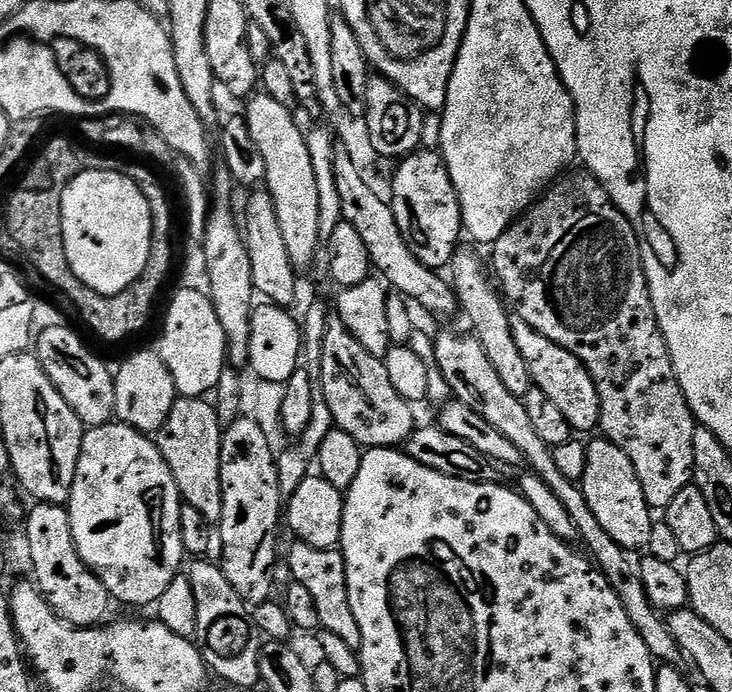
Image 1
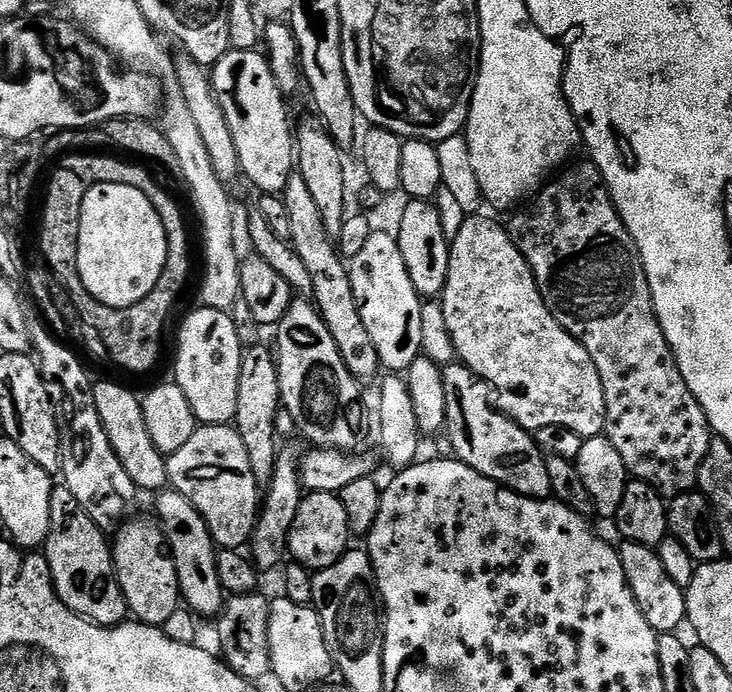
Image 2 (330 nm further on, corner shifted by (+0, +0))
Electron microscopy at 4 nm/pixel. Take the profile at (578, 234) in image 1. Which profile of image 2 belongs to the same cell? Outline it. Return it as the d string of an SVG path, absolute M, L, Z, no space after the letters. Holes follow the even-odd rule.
M591 162L576 164L573 168L567 168L565 167L555 178L549 179L544 187L535 193L534 199L531 201L533 204L529 208L521 207L515 213L517 216L512 221L507 221L508 236L514 242L514 246L518 246L522 258L526 258L550 314L554 314L554 318L579 344L586 346L586 354L590 354L590 358L598 370L598 378L602 378L602 394L606 402L603 435L607 436L610 442L614 442L614 450L618 450L619 456L622 457L622 462L626 466L629 477L641 480L644 484L649 484L651 488L655 488L664 494L693 491L698 484L702 458L706 458L714 433L708 427L708 419L702 410L702 406L694 398L690 386L686 386L686 382L678 370L672 347L666 342L664 331L656 317L656 308L652 304L650 286L640 261L640 255L636 249L636 243L632 241L632 235L626 230L626 226L618 214L616 203L613 202L612 196L608 192L608 187L604 184L602 174L596 169L595 164Z

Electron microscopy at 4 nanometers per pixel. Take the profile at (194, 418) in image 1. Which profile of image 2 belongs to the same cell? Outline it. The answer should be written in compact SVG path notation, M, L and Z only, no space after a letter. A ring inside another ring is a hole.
M205 424L182 446L167 457L168 483L181 492L202 514L212 539L220 548L243 549L251 541L262 503L262 488L254 470L250 470L250 454L242 442L242 434L232 424Z

